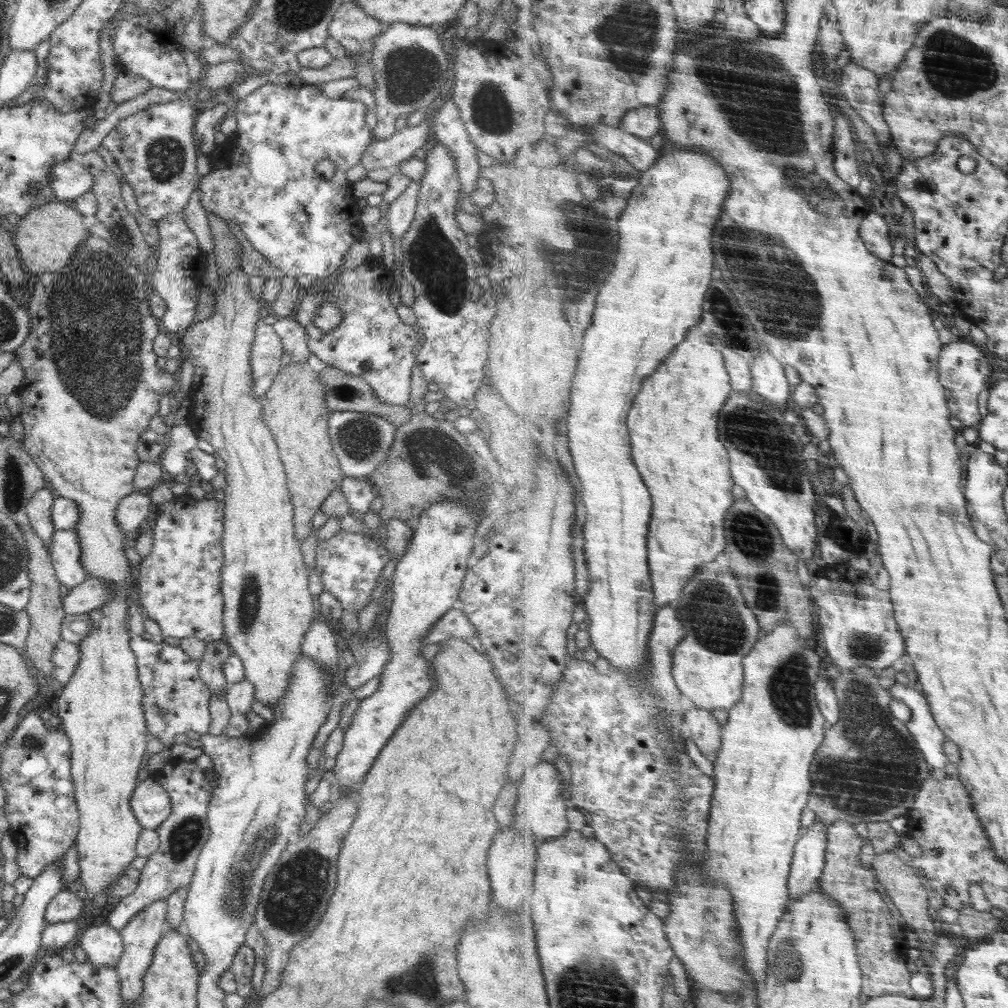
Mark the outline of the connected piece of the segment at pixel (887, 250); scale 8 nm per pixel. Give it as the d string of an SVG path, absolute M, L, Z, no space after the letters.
M873 209L862 221L861 235L868 248L884 260L890 261L894 256L894 244L890 240L890 226L888 219L891 215L883 215Z

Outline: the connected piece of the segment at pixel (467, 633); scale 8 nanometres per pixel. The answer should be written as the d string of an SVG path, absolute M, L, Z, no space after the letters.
M457 606L448 610L442 618L439 618L429 628L429 631L423 636L423 642L426 645L439 643L447 638L461 638L466 640L476 634L474 625L468 620Z

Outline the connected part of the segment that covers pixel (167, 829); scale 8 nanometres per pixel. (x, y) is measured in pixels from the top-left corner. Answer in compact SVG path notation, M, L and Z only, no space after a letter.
M195 761L167 764L164 769L154 771L151 775L168 793L171 800L171 813L155 830L160 839L160 846L147 858L134 892L123 896L107 916L107 924L118 931L121 931L133 916L152 902L166 900L179 888L189 888L195 874L198 855L210 836L207 810L214 787L213 779L207 777L205 771L198 767Z

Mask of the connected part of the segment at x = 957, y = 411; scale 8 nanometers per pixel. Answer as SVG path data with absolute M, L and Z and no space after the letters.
M958 336L954 342L945 345L940 361L941 380L947 388L948 402L952 407L954 416L960 419L964 427L977 427L982 424L982 412L978 398L984 390L989 390L988 383L991 374L998 370L994 354L981 346L972 343L968 336Z

